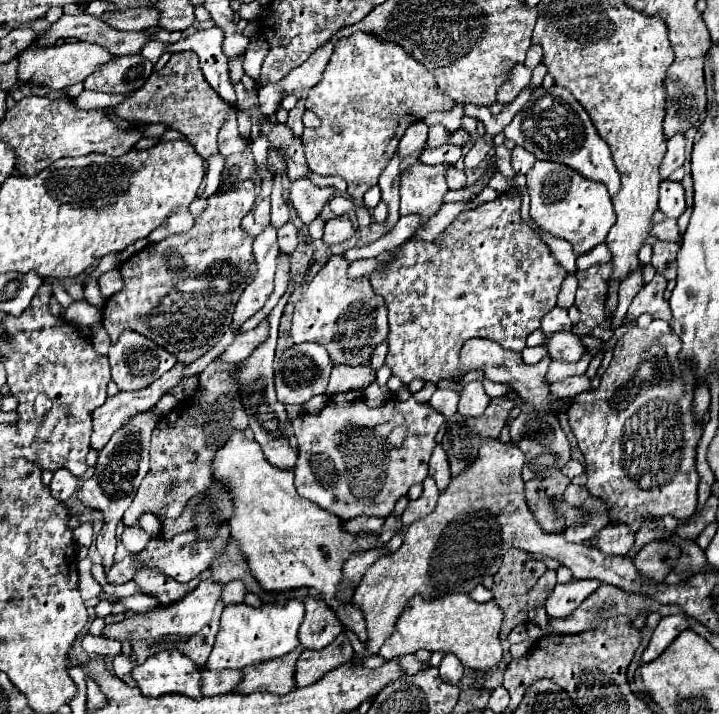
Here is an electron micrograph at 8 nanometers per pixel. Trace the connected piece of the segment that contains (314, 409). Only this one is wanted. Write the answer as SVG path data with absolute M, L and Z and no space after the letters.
M321 394L321 396L317 396L317 398L311 398L311 400L303 406L303 410L309 412L309 414L319 414L327 402L329 402L329 396L327 396L327 394Z

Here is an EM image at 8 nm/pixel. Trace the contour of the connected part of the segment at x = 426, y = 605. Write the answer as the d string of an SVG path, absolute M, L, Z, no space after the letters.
M447 594L445 598L431 602L423 598L413 598L413 602L401 614L393 636L379 650L379 656L383 656L385 660L393 660L397 656L413 654L425 648L429 652L453 652L465 668L489 670L499 664L503 656L499 642L501 618L503 614L495 600L479 604L467 594Z

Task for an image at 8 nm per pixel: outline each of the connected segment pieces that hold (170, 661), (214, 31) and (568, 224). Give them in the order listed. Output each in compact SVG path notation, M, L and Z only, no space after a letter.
M163 650L133 668L133 680L145 696L183 694L201 698L199 668L177 650Z
M213 26L213 28L207 28L207 30L199 30L192 36L173 44L151 40L141 48L141 54L155 64L159 56L166 51L172 54L181 51L195 52L199 56L201 71L205 80L213 86L213 90L223 100L235 104L235 90L233 90L231 80L229 80L229 64L227 64L229 60L223 54L223 38L225 38L223 30Z
M541 160L533 164L525 178L531 196L531 218L537 222L539 228L549 232L551 236L571 242L577 256L605 242L605 236L615 222L615 214L611 206L611 196L601 182L593 182L581 176L565 164Z

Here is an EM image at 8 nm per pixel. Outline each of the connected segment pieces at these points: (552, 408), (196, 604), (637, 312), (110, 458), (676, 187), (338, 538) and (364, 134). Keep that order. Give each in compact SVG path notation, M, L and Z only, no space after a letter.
M471 338L463 344L461 352L459 352L459 370L463 372L471 372L471 370L481 370L485 372L485 378L493 380L493 382L501 382L501 384L509 384L513 386L513 390L519 394L519 398L523 400L523 404L531 404L535 410L545 410L545 412L553 412L559 414L561 402L567 400L559 400L559 398L551 398L549 392L549 382L545 380L547 376L547 368L549 368L551 358L545 356L541 362L537 364L525 364L521 354L509 354L509 364L507 364L507 352L497 346L497 342L493 340L485 340L485 338Z
M203 580L197 584L195 590L191 590L189 594L185 594L181 600L167 604L167 606L157 606L145 614L125 614L125 620L121 622L107 622L105 626L105 638L111 640L151 640L157 636L165 636L165 634L181 634L181 636L193 636L201 630L201 626L209 624L211 614L215 604L221 600L221 584L215 584L213 580Z
M655 276L649 284L645 284L639 294L633 298L625 322L637 320L641 314L651 314L653 318L661 318L665 322L671 322L671 310L669 302L663 298L667 280L663 276Z
M165 394L151 410L139 412L133 418L129 418L115 434L113 438L103 446L103 450L99 452L97 464L95 464L95 472L91 478L87 478L81 488L77 490L77 498L87 506L87 508L95 508L103 514L105 524L99 532L99 536L95 538L97 550L103 556L103 566L105 570L109 570L109 566L113 566L113 556L115 556L115 528L121 522L125 510L131 506L133 496L141 484L141 480L145 478L147 470L149 470L149 438L153 428L157 426L157 422L167 416L173 408L177 406L177 398L171 394Z
M671 180L661 182L659 210L667 218L679 218L681 216L681 212L685 210L685 194L683 194L683 186L679 182L671 182Z
M233 432L229 442L217 452L215 456L215 474L217 480L223 480L229 488L233 488L233 502L235 502L235 516L229 520L229 530L233 534L233 538L237 538L241 552L245 554L245 560L251 566L251 572L255 574L255 578L259 580L259 584L267 590L267 592L281 592L281 590L291 590L291 588L299 588L299 586L309 586L315 588L317 592L321 592L323 600L327 602L327 606L331 606L339 620L343 622L343 626L347 626L349 630L353 630L361 642L365 642L367 632L365 632L365 622L363 622L363 614L351 606L351 604L341 604L335 598L337 592L337 584L341 580L341 566L343 560L349 558L349 554L353 552L361 552L361 550L369 550L375 546L383 546L383 544L375 544L375 538L369 534L347 534L341 530L341 520L335 514L325 512L321 506L303 500L301 496L297 496L295 492L295 484L293 484L293 470L281 470L275 468L267 462L261 446L257 442L251 442L243 436L243 432Z
M355 32L349 38L339 38L335 50L329 58L327 68L323 70L323 80L315 84L307 98L307 110L315 112L321 118L321 126L303 132L303 150L307 164L313 172L321 176L341 176L347 180L349 196L361 198L371 186L377 184L381 170L385 168L387 158L391 158L393 150L397 150L397 142L401 134L413 122L425 118L435 110L451 110L455 102L445 98L435 86L435 78L431 72L421 66L415 58L411 58L401 46L395 42L385 42L371 32Z

